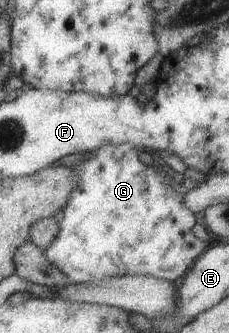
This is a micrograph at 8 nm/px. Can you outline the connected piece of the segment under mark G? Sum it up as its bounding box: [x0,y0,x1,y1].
[44,143,206,283]

